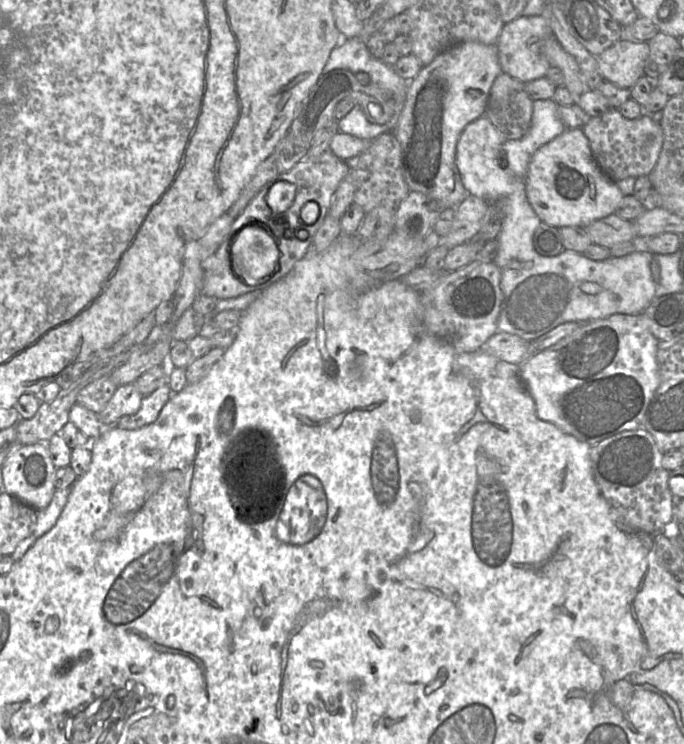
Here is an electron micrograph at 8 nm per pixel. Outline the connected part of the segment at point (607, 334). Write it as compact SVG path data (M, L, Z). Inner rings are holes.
M644 313L613 314L583 323L554 345L533 353L518 366L518 372L535 402L538 418L589 445L595 445L620 432L643 426L644 415L659 386L658 343Z

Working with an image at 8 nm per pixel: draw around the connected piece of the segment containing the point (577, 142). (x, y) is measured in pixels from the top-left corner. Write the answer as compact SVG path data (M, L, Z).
M569 128L539 148L528 166L525 190L539 219L553 227L587 227L615 213L624 195L593 157L582 128Z

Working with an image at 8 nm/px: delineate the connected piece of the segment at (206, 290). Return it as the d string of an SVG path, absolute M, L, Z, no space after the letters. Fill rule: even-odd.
M224 242L202 263L204 272L202 294L223 300L265 289L266 287L260 285L246 285L240 281L239 275L236 273L233 275L229 254L230 252L233 266L232 248L227 249L227 244L228 242Z

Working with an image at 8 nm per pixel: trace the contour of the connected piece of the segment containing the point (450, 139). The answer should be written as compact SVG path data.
M470 41L440 53L409 81L405 105L390 133L400 144L403 176L410 191L423 193L446 208L456 208L471 195L465 189L456 165L457 142L465 127L485 114L491 87L501 73L497 44L486 45Z

